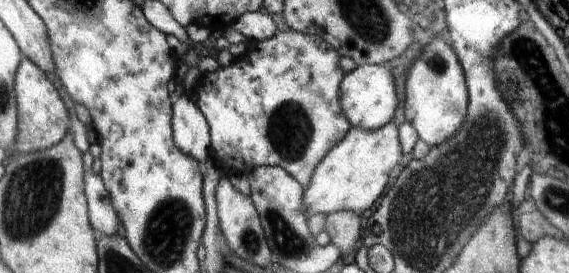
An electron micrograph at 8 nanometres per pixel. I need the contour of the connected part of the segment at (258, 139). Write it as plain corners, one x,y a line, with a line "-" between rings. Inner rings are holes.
292,29
286,30
286,32
278,31
268,40
257,41
251,39
248,44
249,47
246,48
246,52
233,57
231,63
225,67
219,67
211,73
201,72
192,94
196,106
200,108
200,112
204,114
204,118
208,122
214,166
218,170
222,171
224,169
228,172
233,170
245,172
259,166
278,166
288,172
292,178
296,178
304,189
310,184
310,178
312,178
312,174
314,174
314,170
316,170
320,161
346,136
346,132
351,127
350,122
344,118
344,112
342,112
342,106
340,106
340,86
345,76
345,72
339,65
340,56
326,40
322,40
312,33
296,32

